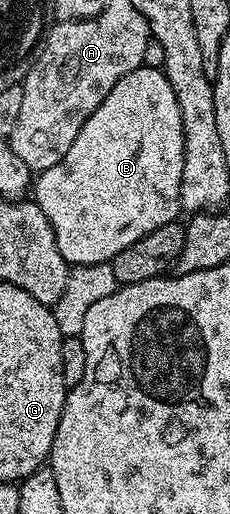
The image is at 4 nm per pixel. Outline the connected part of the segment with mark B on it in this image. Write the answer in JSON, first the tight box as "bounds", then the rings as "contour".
{"bounds":[32,67,184,267],"contour":[[[143,67],[124,75],[124,79],[120,79],[120,83],[116,83],[116,87],[112,87],[112,91],[108,91],[104,103],[100,103],[100,107],[96,107],[96,111],[92,111],[92,115],[88,115],[88,119],[80,127],[80,135],[76,135],[76,143],[72,143],[72,147],[68,147],[68,155],[64,155],[64,159],[60,159],[60,163],[56,163],[56,167],[48,167],[37,174],[32,185],[32,200],[48,217],[48,221],[55,231],[56,247],[70,267],[104,264],[113,261],[116,255],[120,255],[120,251],[124,251],[124,247],[132,247],[132,243],[136,243],[136,239],[156,231],[156,227],[164,227],[168,223],[179,220],[182,209],[180,183],[183,175],[184,123],[180,117],[180,103],[176,103],[176,91],[172,91],[172,83],[168,83],[162,69]]]}

